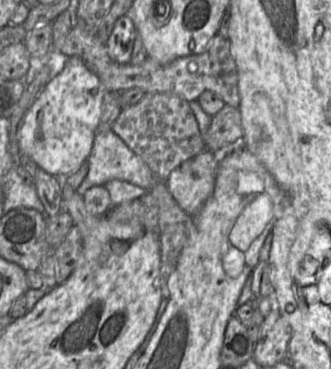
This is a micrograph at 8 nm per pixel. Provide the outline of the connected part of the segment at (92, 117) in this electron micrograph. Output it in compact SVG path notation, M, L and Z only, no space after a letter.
M66 58L61 64L61 69L49 80L23 118L19 129L20 153L27 155L39 168L58 178L65 178L78 171L92 151L105 94L100 79L88 69L81 58Z

